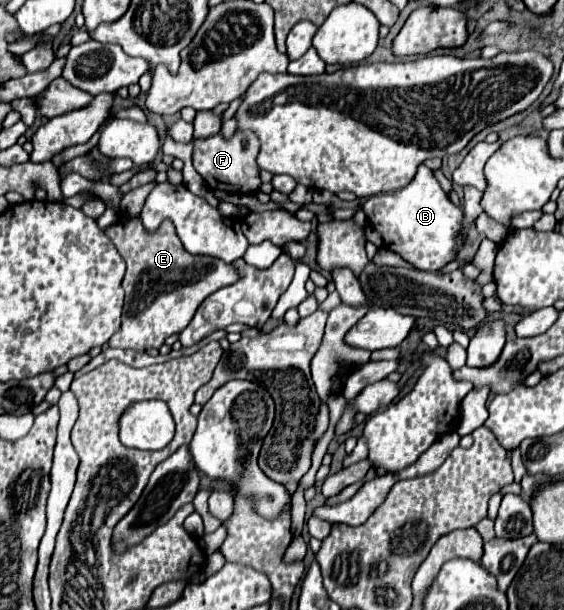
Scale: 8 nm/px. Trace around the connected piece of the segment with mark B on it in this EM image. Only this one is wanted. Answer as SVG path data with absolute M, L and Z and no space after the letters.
M425 165L419 167L415 179L407 187L369 197L363 203L363 211L369 225L383 235L385 247L419 271L441 271L457 257L467 241L467 235L463 235L461 229L463 211L449 201L447 193L433 177L433 171Z

